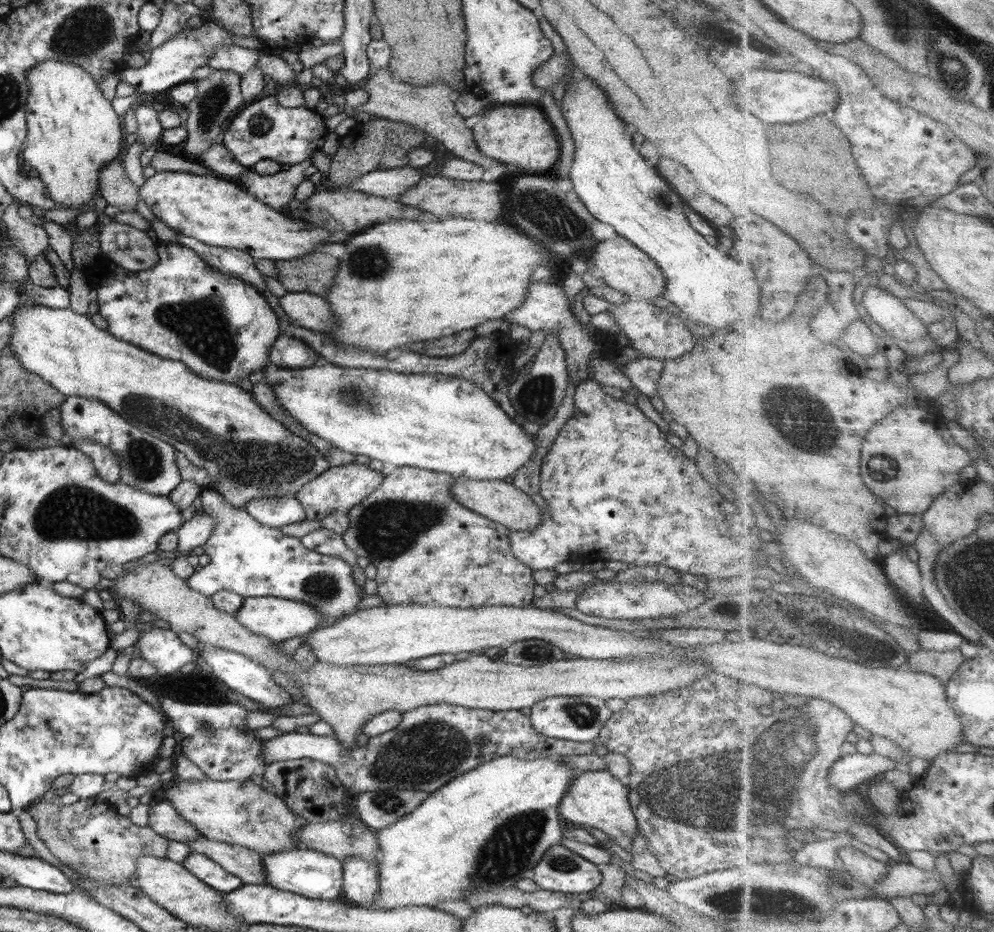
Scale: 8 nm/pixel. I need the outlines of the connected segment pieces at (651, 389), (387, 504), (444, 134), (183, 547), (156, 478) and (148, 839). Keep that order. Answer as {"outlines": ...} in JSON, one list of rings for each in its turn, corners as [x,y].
{"outlines":[[[[640,356],[632,362],[627,362],[623,371],[640,393],[651,397],[657,395],[657,384],[662,369],[663,360]]],[[[404,467],[392,468],[386,472],[386,478],[382,485],[370,494],[364,501],[357,504],[348,512],[350,518],[350,527],[348,531],[342,534],[343,541],[346,546],[353,550],[357,556],[368,558],[369,562],[377,568],[376,578],[374,581],[378,586],[377,595],[382,598],[386,605],[407,605],[412,603],[436,605],[442,607],[450,607],[457,609],[476,609],[480,607],[491,606],[513,606],[518,608],[526,608],[532,606],[534,602],[533,591],[535,581],[532,577],[532,569],[518,562],[510,550],[510,541],[507,540],[507,534],[510,533],[504,526],[498,525],[496,522],[490,521],[482,517],[480,514],[466,509],[458,501],[454,501],[454,495],[450,493],[450,488],[454,484],[453,477],[446,473],[432,472],[420,468]]],[[[386,67],[371,70],[361,85],[368,92],[368,100],[357,108],[356,113],[366,112],[370,116],[382,117],[396,122],[404,122],[423,130],[437,138],[446,150],[458,158],[481,166],[484,170],[506,165],[484,156],[473,137],[473,132],[466,127],[465,119],[455,110],[455,101],[462,90],[454,90],[445,82],[435,82],[428,86],[409,86],[395,80],[392,72]]],[[[205,513],[184,522],[181,529],[176,531],[178,546],[175,550],[180,554],[179,557],[185,557],[196,546],[202,546],[207,538],[210,538],[212,530],[214,530],[214,519]]],[[[68,396],[59,409],[63,432],[69,434],[72,442],[89,438],[114,452],[114,456],[119,460],[122,484],[147,494],[168,496],[183,482],[178,465],[175,464],[175,449],[170,444],[132,425],[99,400]]],[[[49,795],[43,800],[31,802],[26,810],[36,821],[38,838],[45,842],[50,852],[76,873],[82,873],[95,881],[111,885],[130,885],[135,878],[138,857],[166,858],[169,845],[167,838],[156,834],[148,825],[144,827],[136,825],[130,816],[120,814],[110,803],[98,800],[96,797],[79,799],[70,805],[58,805],[58,803],[54,803],[54,796]]]]}

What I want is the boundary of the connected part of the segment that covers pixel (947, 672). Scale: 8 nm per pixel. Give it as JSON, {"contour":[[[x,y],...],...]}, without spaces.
{"contour":[[[922,649],[909,655],[907,668],[937,676],[946,685],[966,662],[962,650],[936,651]]]}

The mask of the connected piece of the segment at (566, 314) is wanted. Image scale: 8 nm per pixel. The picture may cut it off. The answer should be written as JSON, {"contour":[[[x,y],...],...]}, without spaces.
{"contour":[[[531,279],[529,292],[522,306],[508,313],[503,320],[506,320],[508,324],[521,324],[529,328],[531,332],[540,331],[550,334],[557,328],[559,345],[566,353],[565,361],[569,378],[575,380],[575,384],[578,385],[591,378],[590,363],[593,358],[612,361],[613,356],[621,350],[617,347],[615,336],[608,334],[608,331],[597,329],[592,324],[587,329],[580,325],[580,321],[572,311],[572,305],[568,302],[566,292],[558,283],[542,283],[542,281]]]}

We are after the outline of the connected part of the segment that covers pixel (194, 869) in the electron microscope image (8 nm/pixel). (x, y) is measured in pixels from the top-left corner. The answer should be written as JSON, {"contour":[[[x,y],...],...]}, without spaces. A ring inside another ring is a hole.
{"contour":[[[191,852],[182,862],[198,880],[222,893],[238,890],[243,885],[242,879],[226,872],[219,864],[203,854]]]}

